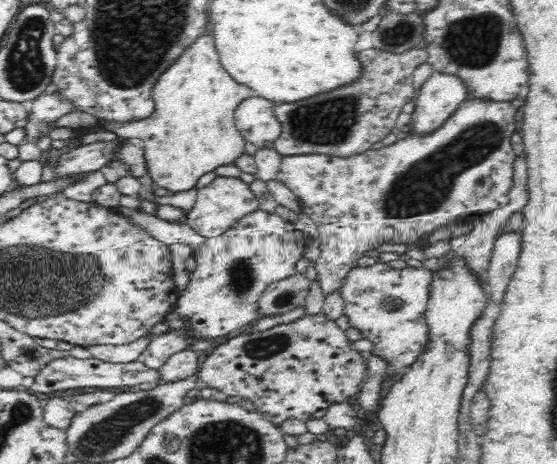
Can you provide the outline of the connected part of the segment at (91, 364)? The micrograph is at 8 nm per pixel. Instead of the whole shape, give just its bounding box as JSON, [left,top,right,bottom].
[30,357,163,393]

